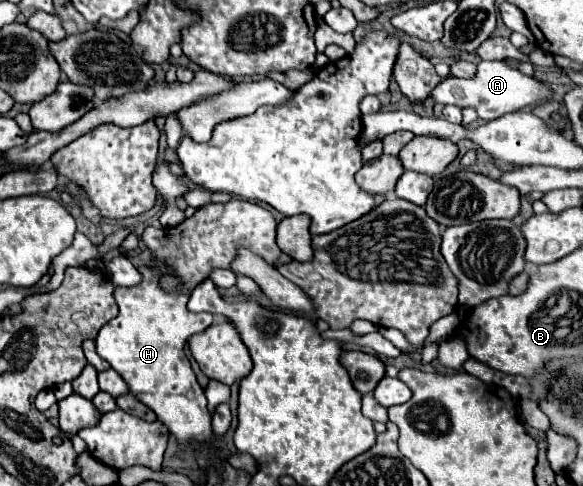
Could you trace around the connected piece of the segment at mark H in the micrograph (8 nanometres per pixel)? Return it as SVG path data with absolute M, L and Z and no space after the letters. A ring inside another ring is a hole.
M139 269L143 281L139 287L117 287L115 301L119 305L119 315L105 323L95 339L95 349L101 359L105 359L129 385L129 393L143 405L151 407L157 419L169 429L177 439L181 449L189 449L191 443L199 443L209 449L211 457L219 455L221 449L213 445L215 433L211 429L211 415L207 409L207 399L201 385L183 353L185 341L205 331L213 323L211 313L191 313L187 311L189 295L169 295L157 287L153 279L153 269Z

